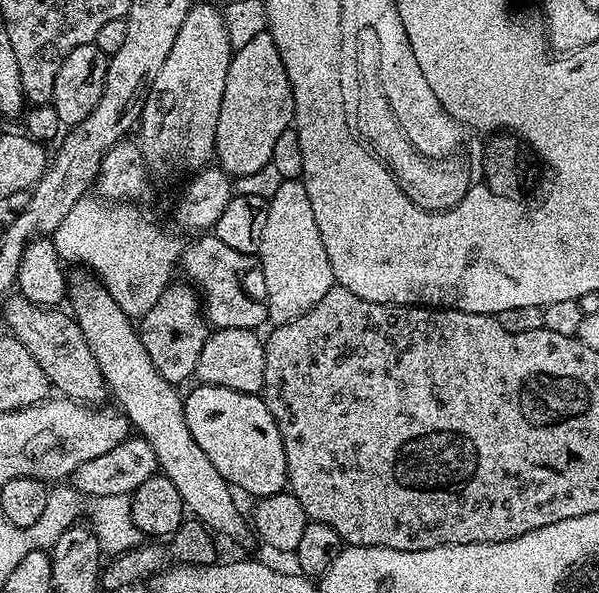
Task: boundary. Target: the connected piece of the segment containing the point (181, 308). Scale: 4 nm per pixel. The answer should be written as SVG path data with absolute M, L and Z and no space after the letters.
M184 285L166 286L163 296L159 296L159 304L155 304L151 312L139 319L139 333L143 348L147 348L147 356L151 356L151 364L155 364L163 380L174 384L182 384L181 382L196 375L199 352L203 352L203 344L211 333L211 327L203 313L203 303L196 289L192 285Z

